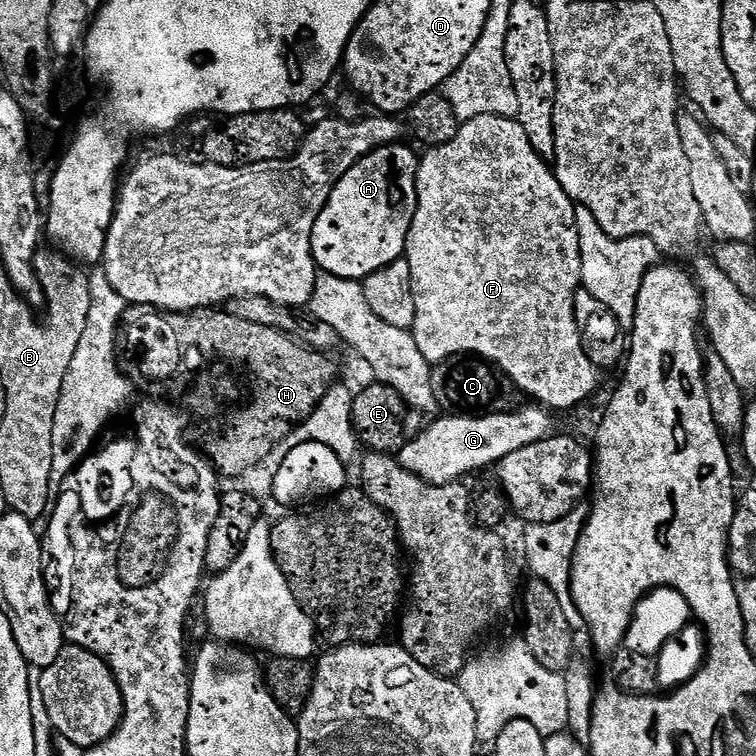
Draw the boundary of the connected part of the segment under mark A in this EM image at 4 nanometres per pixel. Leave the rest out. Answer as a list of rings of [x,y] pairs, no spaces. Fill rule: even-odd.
[[[404,142],[384,144],[369,156],[363,156],[347,174],[332,187],[326,206],[318,214],[312,231],[312,256],[321,273],[329,272],[338,278],[364,281],[367,276],[401,259],[408,246],[410,226],[414,222],[418,190],[416,179],[420,169],[420,156]]]

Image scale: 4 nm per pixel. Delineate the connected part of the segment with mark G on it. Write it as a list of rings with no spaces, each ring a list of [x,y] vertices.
[[[521,406],[515,412],[444,414],[433,419],[425,432],[409,439],[398,453],[400,465],[428,484],[455,484],[479,468],[499,465],[514,450],[553,435],[553,413],[543,406]]]

